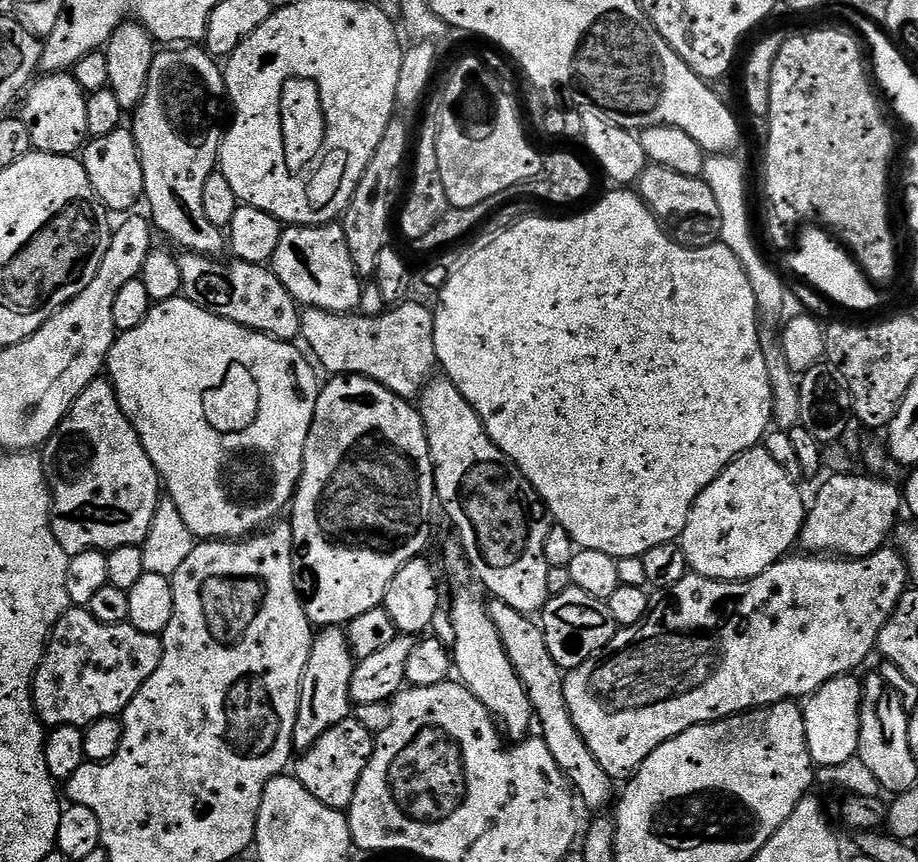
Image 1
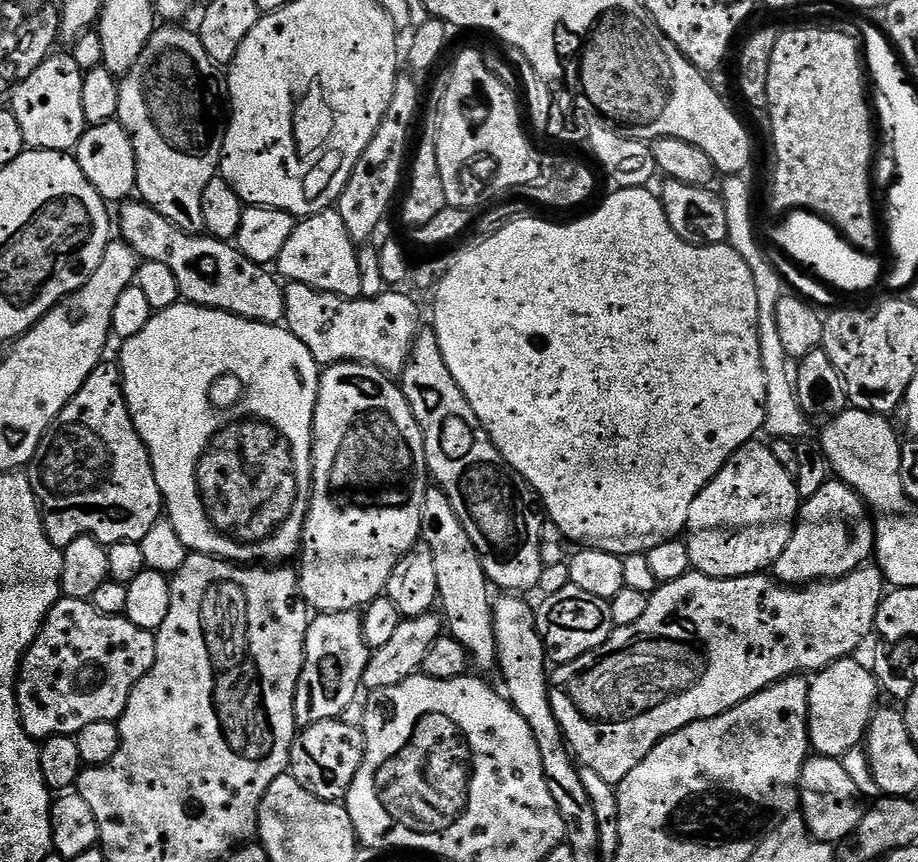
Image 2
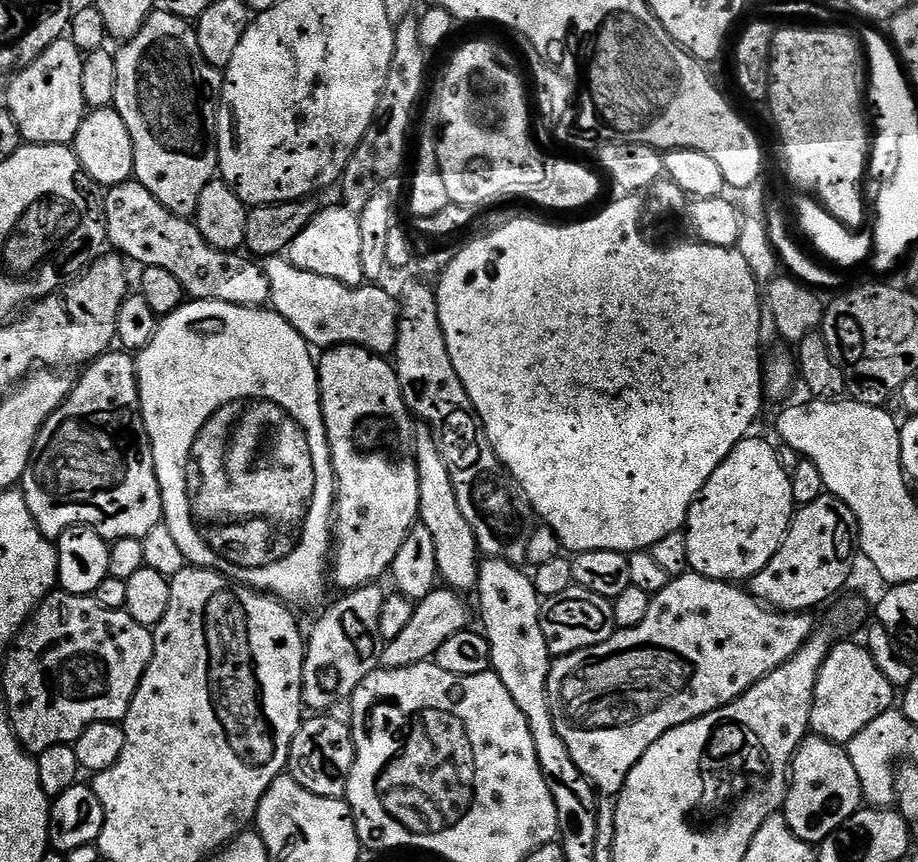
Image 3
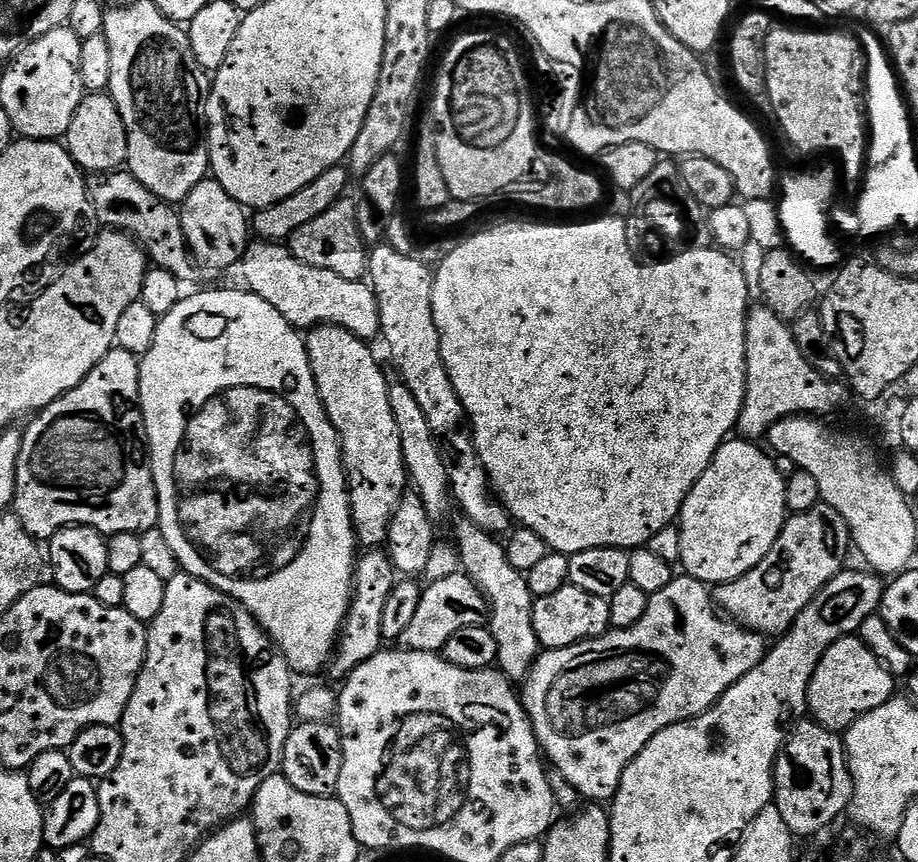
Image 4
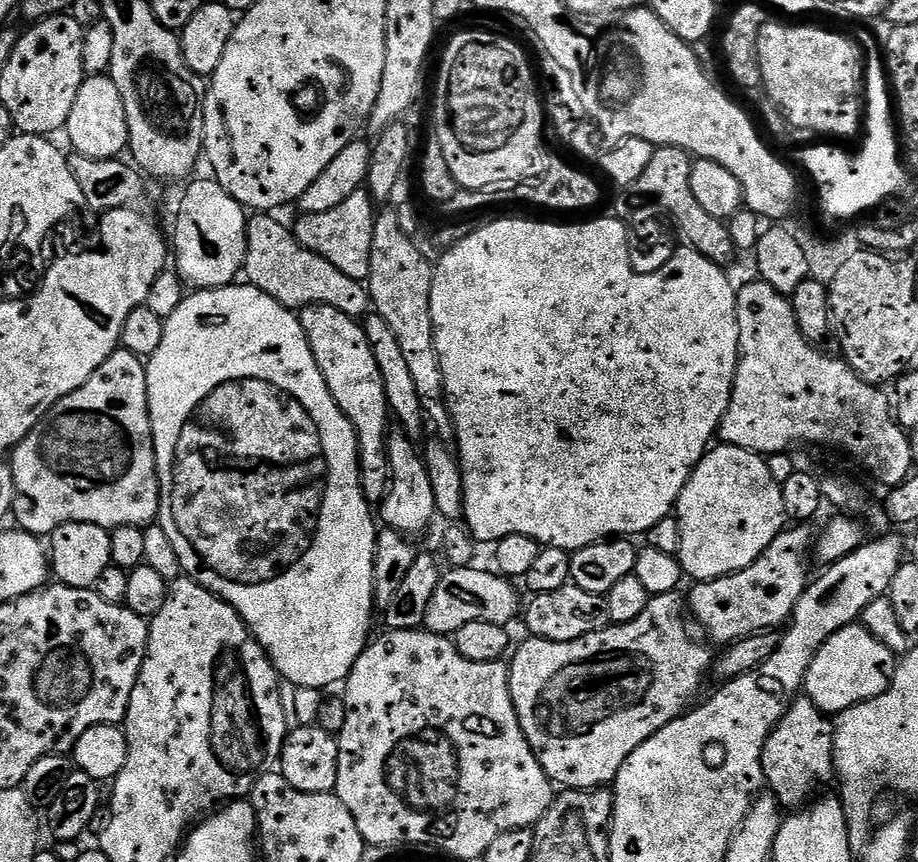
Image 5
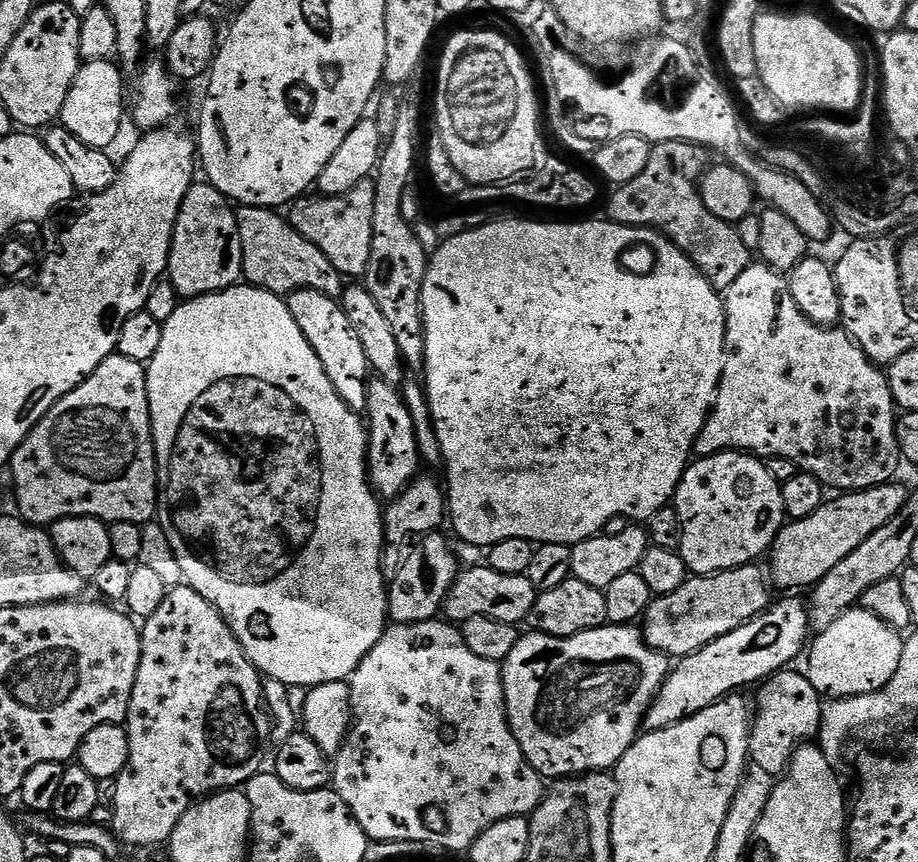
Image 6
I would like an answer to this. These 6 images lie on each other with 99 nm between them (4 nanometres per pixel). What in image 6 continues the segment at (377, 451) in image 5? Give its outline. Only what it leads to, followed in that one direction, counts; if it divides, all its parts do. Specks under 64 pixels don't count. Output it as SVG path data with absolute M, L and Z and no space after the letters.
M298 290L287 296L286 303L294 322L298 322L298 330L302 330L314 354L318 354L318 362L322 362L326 378L330 378L338 398L342 398L346 406L363 413L367 406L366 392L370 379L368 359L366 350L362 350L362 342L358 339L354 326L350 326L350 318L346 318L339 299L318 290Z

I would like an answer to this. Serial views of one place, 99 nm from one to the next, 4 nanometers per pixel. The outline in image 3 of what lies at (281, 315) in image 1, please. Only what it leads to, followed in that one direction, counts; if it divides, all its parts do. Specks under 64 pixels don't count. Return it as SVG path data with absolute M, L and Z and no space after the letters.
M133 178L124 184L111 185L103 193L102 203L108 244L116 247L113 249L121 257L132 259L139 266L170 270L191 299L230 302L247 308L263 308L269 303L270 282L255 259L239 251L223 252L210 246L191 219L166 210L139 180Z

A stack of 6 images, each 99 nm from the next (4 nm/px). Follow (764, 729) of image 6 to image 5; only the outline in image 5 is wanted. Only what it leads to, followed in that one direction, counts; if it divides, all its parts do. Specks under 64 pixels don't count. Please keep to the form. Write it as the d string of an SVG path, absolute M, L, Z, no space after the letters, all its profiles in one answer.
M797 698L788 707L788 713L777 722L774 731L768 735L762 750L764 782L771 795L785 809L796 810L807 805L817 795L816 787L820 780L833 775L832 725L833 721L818 706L814 706L812 700Z

